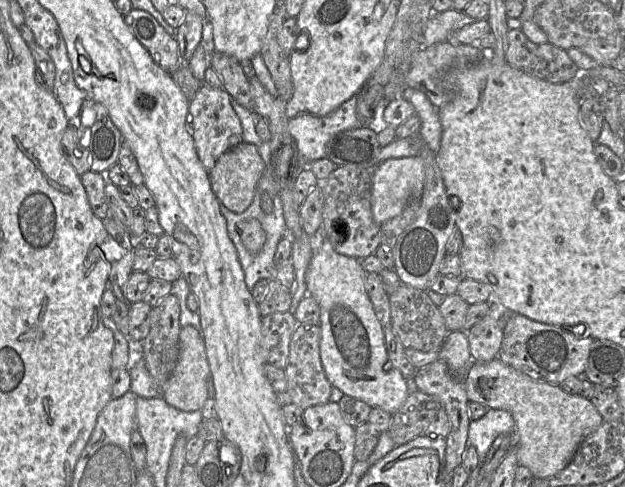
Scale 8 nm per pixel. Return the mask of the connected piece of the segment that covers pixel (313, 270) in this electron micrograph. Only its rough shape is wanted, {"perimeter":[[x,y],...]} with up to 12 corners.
{"perimeter":[[358,259],[305,274],[332,387],[393,415],[409,392]]}

